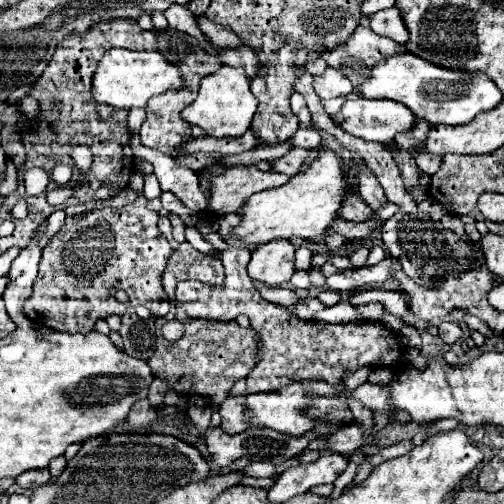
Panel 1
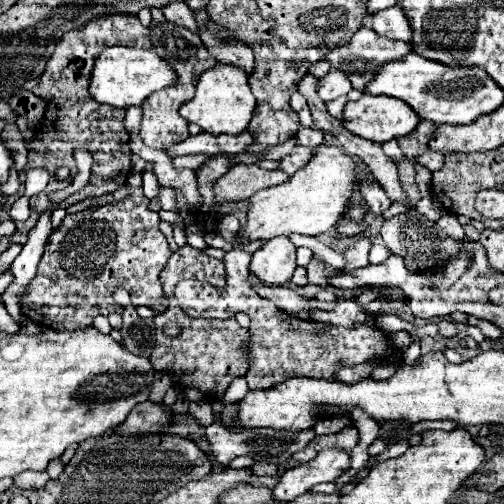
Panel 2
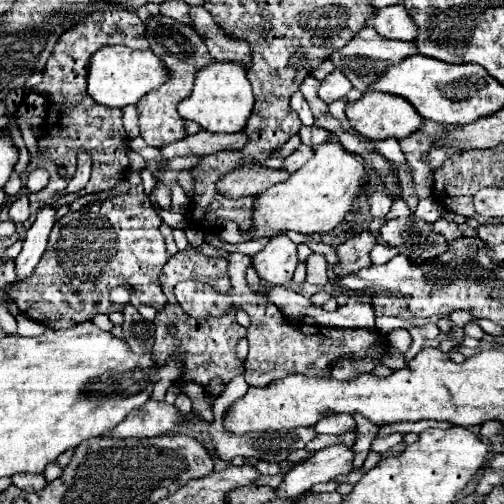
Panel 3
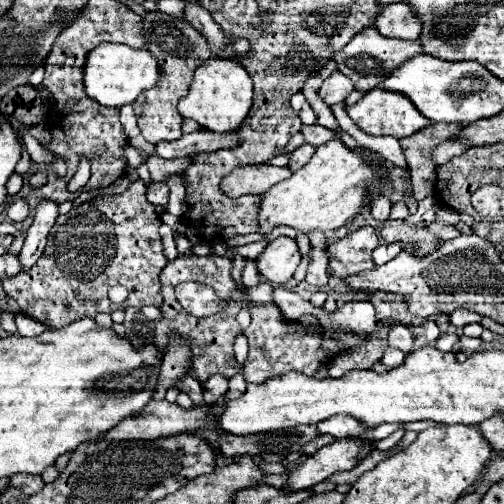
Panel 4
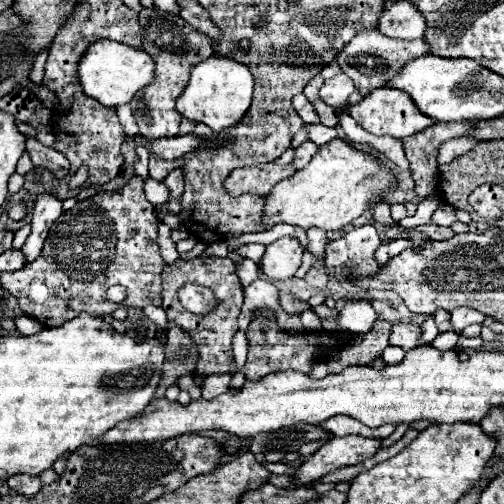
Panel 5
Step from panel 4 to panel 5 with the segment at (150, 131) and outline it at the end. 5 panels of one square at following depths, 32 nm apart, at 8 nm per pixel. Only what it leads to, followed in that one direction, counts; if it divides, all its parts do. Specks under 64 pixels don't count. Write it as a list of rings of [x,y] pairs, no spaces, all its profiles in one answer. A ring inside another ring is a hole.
[[[140,18],[140,28],[142,28],[142,50],[148,52],[156,64],[156,82],[152,82],[152,84],[148,84],[148,88],[142,88],[140,92],[136,92],[136,96],[130,102],[130,108],[134,112],[140,134],[146,140],[178,136],[178,126],[180,126],[182,116],[176,112],[174,102],[188,82],[192,64],[212,56],[210,40],[202,32],[196,32],[184,20]]]

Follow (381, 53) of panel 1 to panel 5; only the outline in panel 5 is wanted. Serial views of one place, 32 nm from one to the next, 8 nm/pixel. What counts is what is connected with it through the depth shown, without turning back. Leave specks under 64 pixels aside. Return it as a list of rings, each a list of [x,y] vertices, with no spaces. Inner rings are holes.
[[[370,30],[370,32],[356,34],[350,40],[350,44],[344,46],[344,50],[338,54],[336,60],[340,62],[348,78],[356,84],[356,90],[362,96],[366,96],[368,92],[376,88],[384,88],[388,80],[392,80],[392,76],[396,76],[396,72],[400,72],[400,68],[408,64],[408,60],[416,56],[424,56],[424,54],[428,54],[428,42],[422,38],[408,42],[408,40],[396,40],[396,38],[382,36],[378,30]]]

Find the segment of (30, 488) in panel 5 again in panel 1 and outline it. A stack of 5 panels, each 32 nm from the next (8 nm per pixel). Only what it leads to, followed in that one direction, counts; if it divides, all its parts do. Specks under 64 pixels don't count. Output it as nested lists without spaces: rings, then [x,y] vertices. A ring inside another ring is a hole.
[[[34,470],[34,472],[24,472],[20,476],[16,476],[16,484],[20,488],[38,488],[42,484],[46,484],[50,480],[50,474],[48,470]]]

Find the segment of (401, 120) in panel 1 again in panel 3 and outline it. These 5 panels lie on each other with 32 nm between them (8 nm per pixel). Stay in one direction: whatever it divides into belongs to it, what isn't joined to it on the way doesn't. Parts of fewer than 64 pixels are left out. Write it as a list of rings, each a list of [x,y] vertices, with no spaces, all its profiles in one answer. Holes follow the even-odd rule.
[[[364,92],[362,98],[354,104],[346,104],[346,116],[350,120],[350,124],[368,138],[404,138],[412,132],[416,132],[416,128],[420,128],[420,124],[424,124],[426,120],[420,118],[420,114],[416,112],[416,108],[412,108],[412,104],[408,104],[404,98],[400,96],[388,96],[386,92]]]

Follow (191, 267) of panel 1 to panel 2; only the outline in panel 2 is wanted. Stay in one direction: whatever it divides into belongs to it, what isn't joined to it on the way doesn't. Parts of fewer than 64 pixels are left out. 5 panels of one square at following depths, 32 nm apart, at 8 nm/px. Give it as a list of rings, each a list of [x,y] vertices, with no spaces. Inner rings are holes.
[[[187,243],[171,254],[160,274],[164,294],[170,298],[174,284],[184,279],[202,280],[216,288],[224,288],[224,284],[226,284],[224,262],[192,248]]]

